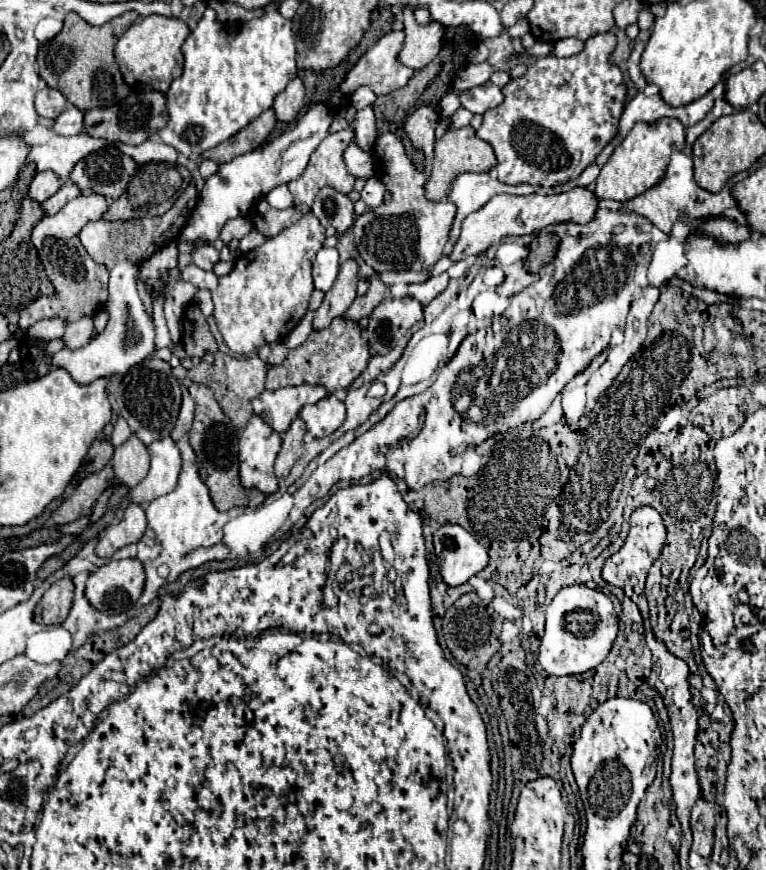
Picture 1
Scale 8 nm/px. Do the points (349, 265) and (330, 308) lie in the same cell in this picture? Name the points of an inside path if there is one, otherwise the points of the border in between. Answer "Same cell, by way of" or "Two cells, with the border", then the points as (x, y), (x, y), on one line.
Same cell, by way of (340, 288)

